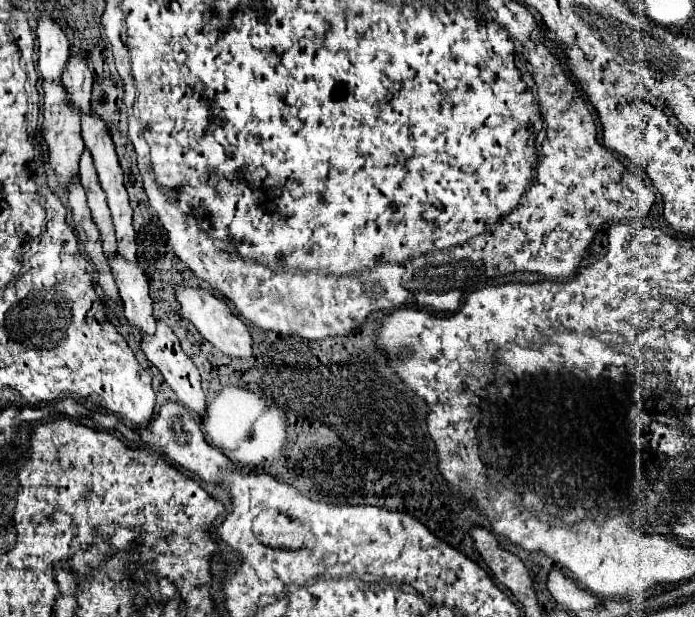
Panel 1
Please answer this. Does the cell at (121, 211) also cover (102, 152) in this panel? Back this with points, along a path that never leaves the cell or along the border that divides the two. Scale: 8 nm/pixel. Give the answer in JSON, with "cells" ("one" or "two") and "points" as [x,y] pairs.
{"cells":"one","points":[[113,182]]}

